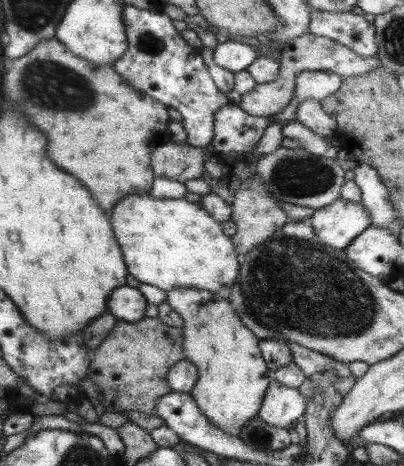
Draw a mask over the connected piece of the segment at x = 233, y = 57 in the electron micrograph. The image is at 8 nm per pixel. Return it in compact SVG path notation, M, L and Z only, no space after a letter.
M226 41L213 49L213 61L228 72L245 71L256 58L256 52L250 46L238 42Z

